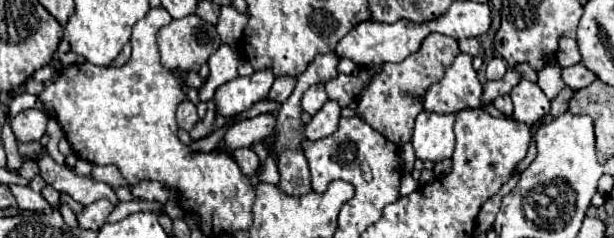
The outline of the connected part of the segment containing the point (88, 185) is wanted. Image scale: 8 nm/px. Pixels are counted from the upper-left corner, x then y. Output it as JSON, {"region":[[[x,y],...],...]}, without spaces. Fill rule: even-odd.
{"region":[[[47,137],[41,139],[41,147],[43,147],[43,153],[39,153],[39,155],[37,153],[23,155],[21,159],[23,161],[35,161],[39,165],[41,177],[45,179],[47,185],[51,185],[59,193],[71,195],[81,205],[91,205],[97,199],[109,199],[113,205],[119,203],[117,195],[113,193],[113,189],[109,185],[95,181],[91,175],[79,177],[69,167],[59,165],[57,161],[53,161],[51,155],[47,153]]]}

